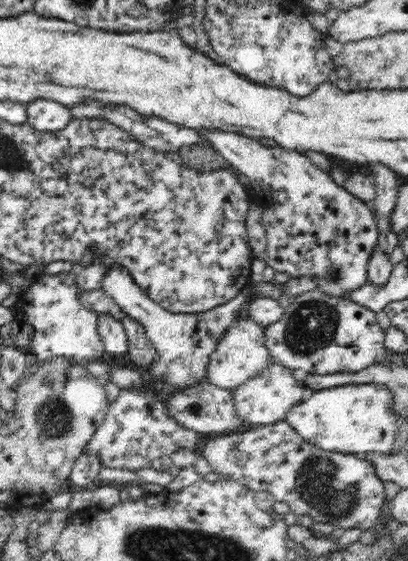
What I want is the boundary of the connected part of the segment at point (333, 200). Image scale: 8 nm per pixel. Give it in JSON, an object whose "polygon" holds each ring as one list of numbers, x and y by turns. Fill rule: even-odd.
{"polygon":[[220,128,197,129,199,136,206,144,220,155,230,166,250,179,250,187,258,191,262,199,262,215,266,219,266,239,268,251,265,262,278,271,286,271,294,278,314,276,319,281,319,289,331,297,344,298,344,292,360,287,367,280,366,264,376,246,378,230,372,218,371,204,354,197,344,187,336,185,327,171,318,169,305,155,284,147,266,147,260,139,234,131,224,131]]}

